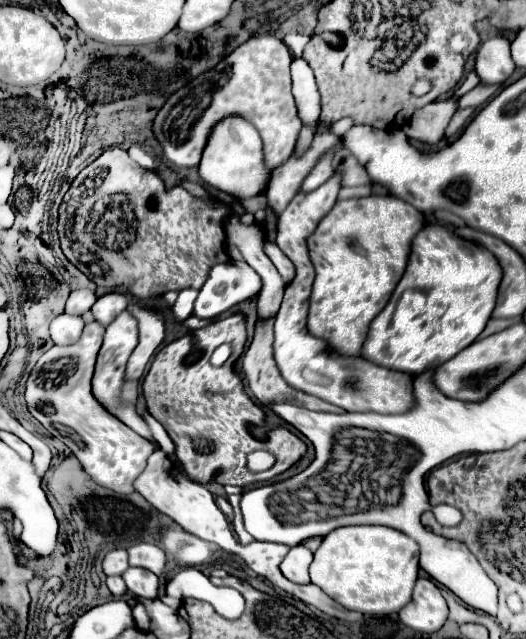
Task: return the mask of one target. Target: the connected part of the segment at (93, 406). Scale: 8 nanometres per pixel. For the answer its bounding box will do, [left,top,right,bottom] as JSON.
[25,320,155,494]

